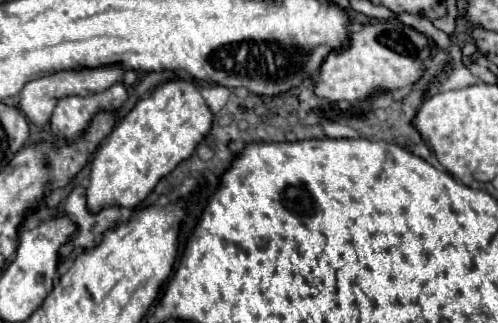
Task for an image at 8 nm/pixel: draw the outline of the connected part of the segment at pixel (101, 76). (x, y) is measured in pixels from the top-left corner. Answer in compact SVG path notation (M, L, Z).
M102 66L102 68L94 68L94 70L74 70L74 72L56 72L52 76L44 76L44 78L28 82L20 92L18 108L20 108L20 112L24 112L24 116L32 124L44 126L50 120L52 110L54 110L54 106L60 98L70 96L70 94L90 96L90 94L96 94L96 92L104 92L112 84L122 82L122 74L124 74L124 70L120 66Z

